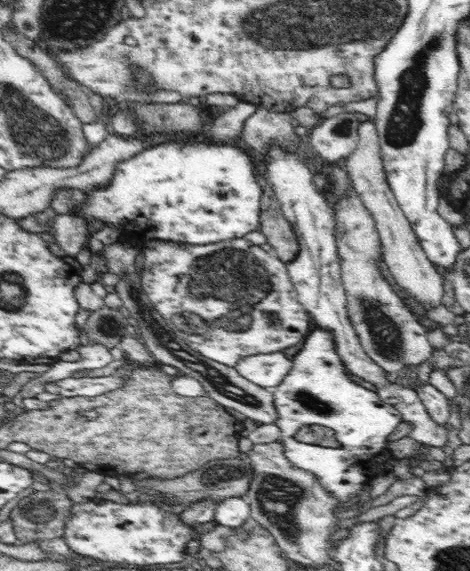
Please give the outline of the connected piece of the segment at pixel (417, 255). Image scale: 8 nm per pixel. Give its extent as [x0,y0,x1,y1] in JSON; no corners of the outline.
[342,122,444,308]

